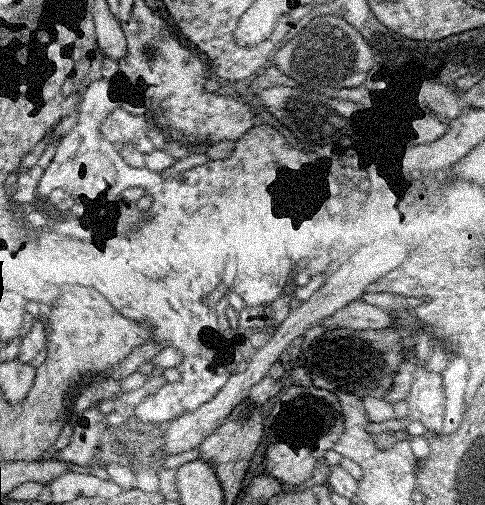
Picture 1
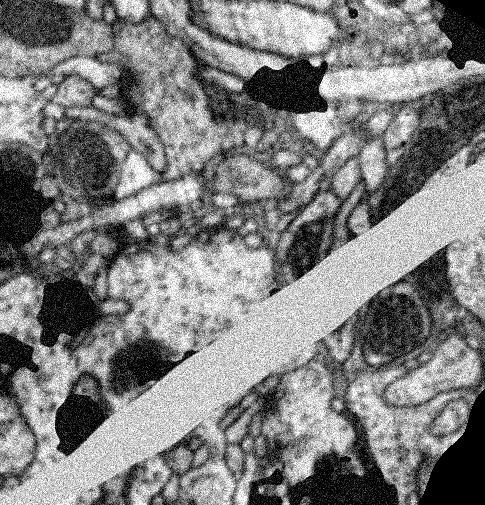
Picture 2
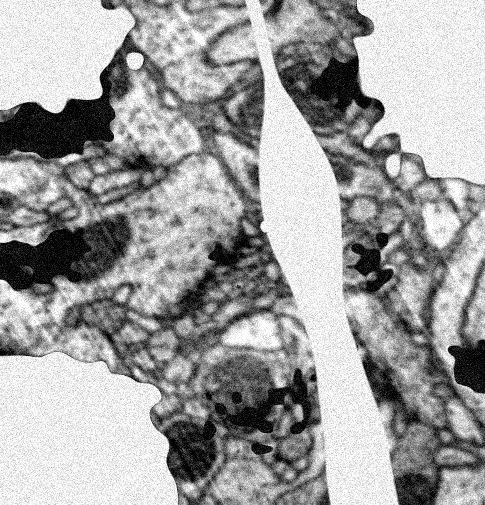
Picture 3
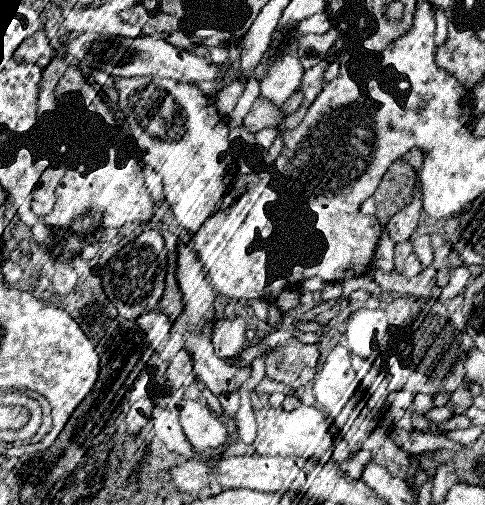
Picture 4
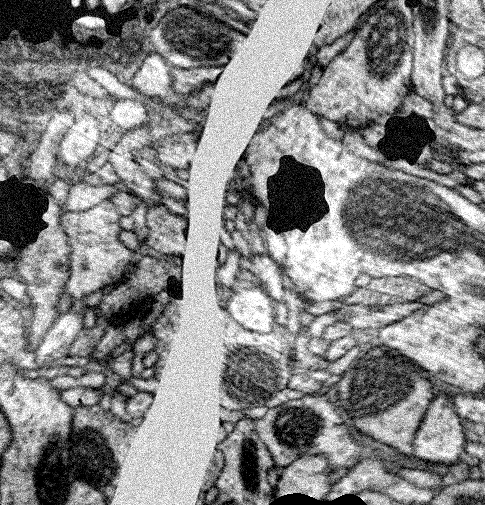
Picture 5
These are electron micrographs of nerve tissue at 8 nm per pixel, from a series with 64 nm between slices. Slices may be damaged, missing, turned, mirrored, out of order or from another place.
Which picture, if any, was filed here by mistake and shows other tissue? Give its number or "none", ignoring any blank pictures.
none

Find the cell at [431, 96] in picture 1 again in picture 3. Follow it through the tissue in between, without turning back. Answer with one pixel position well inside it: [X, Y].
[455, 187]

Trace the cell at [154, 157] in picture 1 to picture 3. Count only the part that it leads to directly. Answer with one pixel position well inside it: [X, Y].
[101, 185]

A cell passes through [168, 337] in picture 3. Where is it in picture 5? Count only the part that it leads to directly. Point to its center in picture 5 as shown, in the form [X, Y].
[334, 331]

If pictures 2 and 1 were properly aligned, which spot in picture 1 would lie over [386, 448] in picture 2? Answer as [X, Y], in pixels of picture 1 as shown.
[191, 22]

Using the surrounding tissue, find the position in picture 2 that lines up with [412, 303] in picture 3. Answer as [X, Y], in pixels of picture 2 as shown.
[228, 97]

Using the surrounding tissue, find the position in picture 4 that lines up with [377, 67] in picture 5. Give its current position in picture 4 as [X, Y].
[182, 136]

